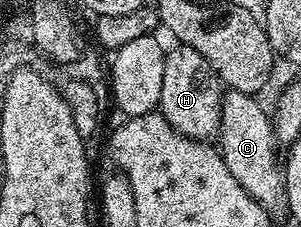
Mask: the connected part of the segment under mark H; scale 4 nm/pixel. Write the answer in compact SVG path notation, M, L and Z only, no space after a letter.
M176 43L165 52L165 75L161 81L158 112L181 134L194 140L210 141L219 131L224 89L213 66L189 46Z

